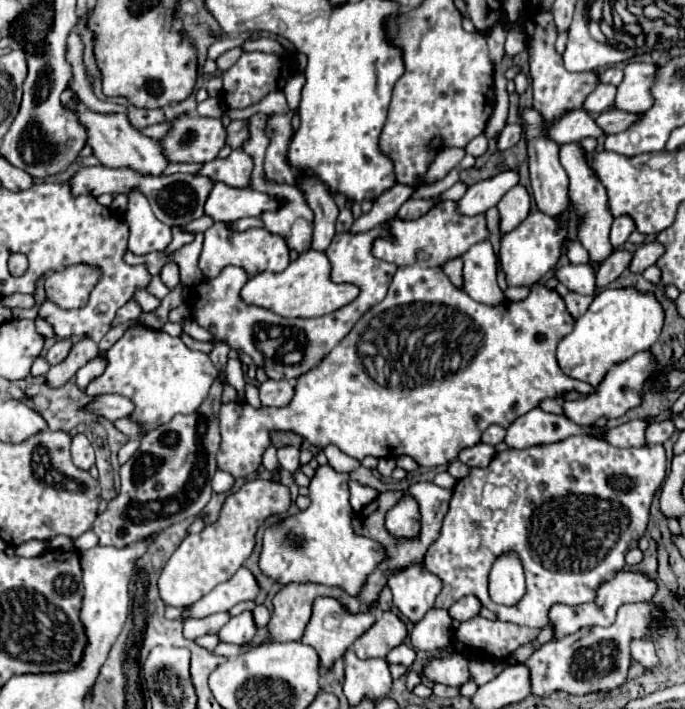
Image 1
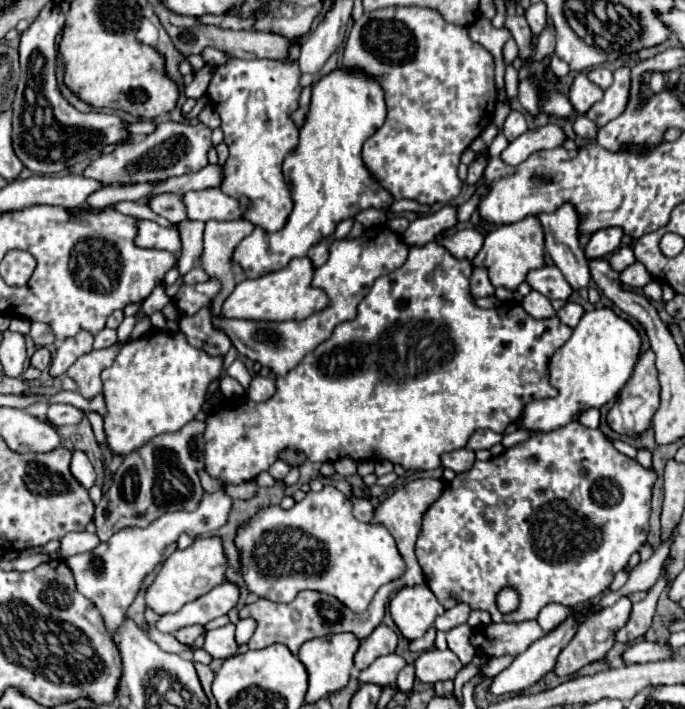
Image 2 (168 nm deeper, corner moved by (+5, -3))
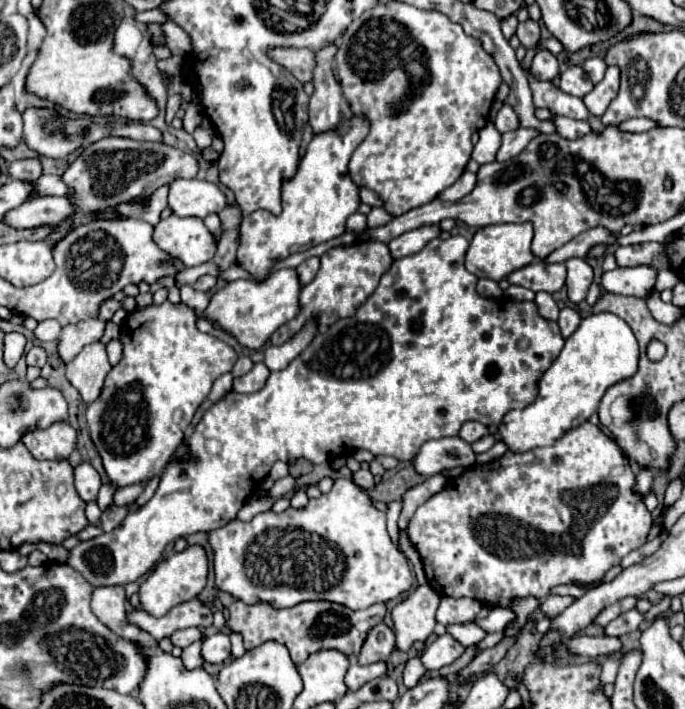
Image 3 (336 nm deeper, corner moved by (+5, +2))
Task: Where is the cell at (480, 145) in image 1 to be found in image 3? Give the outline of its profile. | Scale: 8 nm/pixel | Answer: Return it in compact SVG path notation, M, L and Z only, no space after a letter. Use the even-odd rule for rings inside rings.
M464 171L464 175L452 187L442 191L438 197L444 199L444 201L458 201L464 195L468 195L474 189L474 185L476 185L476 175L470 173L470 171Z

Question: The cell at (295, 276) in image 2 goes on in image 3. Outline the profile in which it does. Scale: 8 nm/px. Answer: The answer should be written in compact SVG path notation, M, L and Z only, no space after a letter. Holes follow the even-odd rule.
M294 269L274 271L262 281L238 279L212 295L204 317L218 323L222 329L228 329L240 345L248 349L260 349L280 325L288 323L300 313L300 289L302 285L300 279L296 279Z

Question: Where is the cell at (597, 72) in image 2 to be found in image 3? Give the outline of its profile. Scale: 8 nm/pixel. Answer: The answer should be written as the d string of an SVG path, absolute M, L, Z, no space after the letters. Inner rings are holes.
M588 59L584 65L584 71L588 73L588 77L594 81L594 83L600 83L604 79L604 73L606 73L606 63L604 59Z

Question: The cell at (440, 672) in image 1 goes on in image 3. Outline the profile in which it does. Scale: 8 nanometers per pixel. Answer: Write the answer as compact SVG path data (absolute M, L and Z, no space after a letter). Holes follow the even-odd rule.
M446 633L442 637L434 637L422 651L420 659L428 671L440 671L442 667L454 663L462 653L464 647L458 641L454 641L452 635Z

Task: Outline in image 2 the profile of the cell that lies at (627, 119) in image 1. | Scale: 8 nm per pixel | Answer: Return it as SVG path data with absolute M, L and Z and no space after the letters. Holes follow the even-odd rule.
M578 116L576 120L574 120L574 132L580 136L580 138L588 138L588 140L594 140L596 138L596 132L598 132L598 128L596 128L596 124L592 124L592 120L588 120L586 116Z

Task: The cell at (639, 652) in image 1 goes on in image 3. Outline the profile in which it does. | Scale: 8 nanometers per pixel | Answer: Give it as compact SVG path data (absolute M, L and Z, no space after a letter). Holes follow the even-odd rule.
M636 607L622 613L620 617L616 617L614 621L610 621L606 627L604 627L604 633L606 635L614 635L614 637L620 637L620 635L626 635L626 633L634 633L638 631L638 627L646 621L646 615L640 613Z

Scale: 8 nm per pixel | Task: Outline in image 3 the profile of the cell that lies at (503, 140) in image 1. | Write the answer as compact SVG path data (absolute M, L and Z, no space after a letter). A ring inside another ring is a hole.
M504 103L494 119L494 125L500 133L508 133L508 131L514 131L520 127L520 119L516 119L516 113L512 111L512 107L508 103Z

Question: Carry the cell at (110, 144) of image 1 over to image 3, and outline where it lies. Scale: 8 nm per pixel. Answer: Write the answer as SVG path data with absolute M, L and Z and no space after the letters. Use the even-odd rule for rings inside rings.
M170 215L154 227L152 239L162 251L182 259L186 267L208 263L216 251L212 233L198 217Z

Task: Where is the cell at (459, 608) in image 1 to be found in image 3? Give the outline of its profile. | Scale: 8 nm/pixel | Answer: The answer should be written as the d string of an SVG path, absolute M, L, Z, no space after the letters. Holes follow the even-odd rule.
M442 597L436 621L442 625L452 625L452 623L466 623L474 621L482 605L476 599L454 599L454 597Z

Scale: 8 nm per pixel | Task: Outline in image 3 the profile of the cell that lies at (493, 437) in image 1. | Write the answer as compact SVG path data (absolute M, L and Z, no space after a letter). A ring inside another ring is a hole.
M468 421L468 423L462 425L462 429L460 429L458 435L460 435L466 443L474 443L474 441L490 435L490 431L488 431L486 425L482 425L482 423L478 423L478 421Z

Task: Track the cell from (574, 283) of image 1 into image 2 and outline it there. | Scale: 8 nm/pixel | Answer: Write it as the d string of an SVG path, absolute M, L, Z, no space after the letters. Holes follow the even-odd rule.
M545 265L540 270L530 270L526 282L532 290L544 294L549 299L566 300L571 295L571 287L562 272L555 265Z

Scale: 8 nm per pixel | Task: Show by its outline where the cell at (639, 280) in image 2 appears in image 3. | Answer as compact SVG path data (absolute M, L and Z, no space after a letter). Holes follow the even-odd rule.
M650 265L618 267L618 269L602 275L602 285L608 293L648 297L654 289L656 275L658 275L658 271Z

